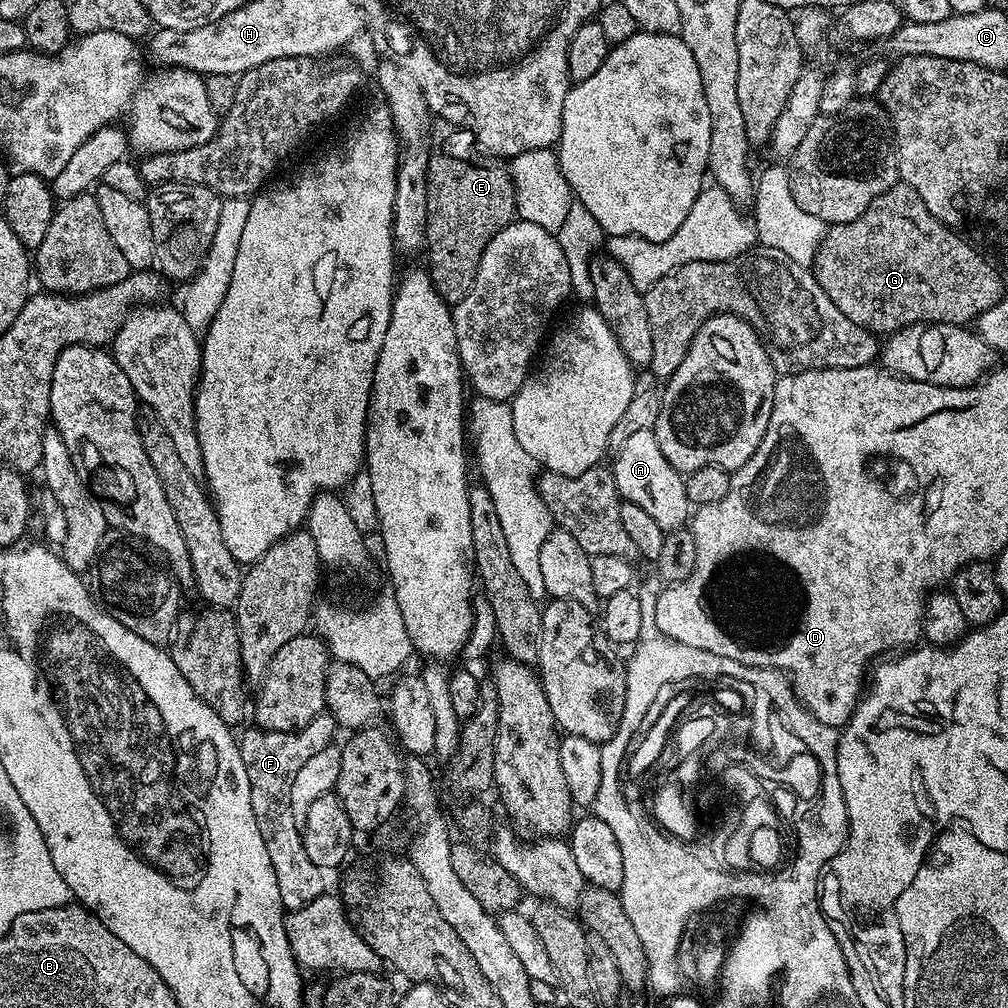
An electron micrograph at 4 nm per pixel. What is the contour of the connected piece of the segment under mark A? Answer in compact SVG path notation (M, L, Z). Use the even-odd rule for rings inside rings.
M638 430L630 434L620 448L615 449L616 461L610 464L616 483L616 491L627 503L642 506L658 526L665 532L685 527L690 520L690 505L686 498L684 476L666 462L666 456L658 446L658 438L653 430Z

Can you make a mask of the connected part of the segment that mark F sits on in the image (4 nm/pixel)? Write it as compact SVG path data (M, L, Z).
M321 714L297 732L268 732L265 728L248 727L243 729L244 733L239 733L238 743L246 766L246 778L250 778L250 806L254 806L258 831L262 834L262 842L266 842L270 866L274 866L274 878L278 878L282 906L288 912L296 912L306 906L306 902L314 902L314 898L325 895L326 872L314 866L306 854L301 825L294 822L290 810L290 782L294 782L294 774L302 770L302 765L311 756L333 743L332 735L338 732L338 725L331 714Z

